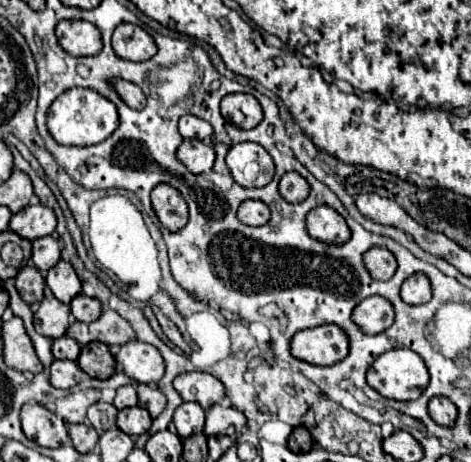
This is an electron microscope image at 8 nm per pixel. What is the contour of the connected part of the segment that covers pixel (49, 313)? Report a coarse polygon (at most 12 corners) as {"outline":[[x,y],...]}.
{"outline":[[50,289],[34,313],[36,331],[58,339],[70,325],[70,307]]}

